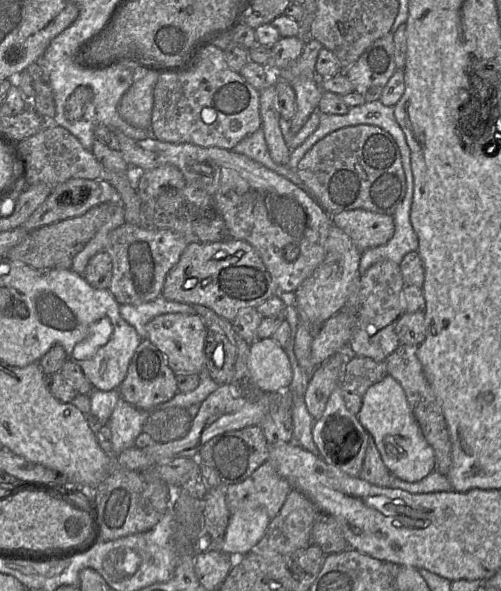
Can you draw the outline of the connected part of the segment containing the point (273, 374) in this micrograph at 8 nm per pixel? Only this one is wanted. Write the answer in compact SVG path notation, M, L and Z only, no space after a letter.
M271 337L250 344L248 368L255 383L267 393L288 390L293 378L285 350Z

